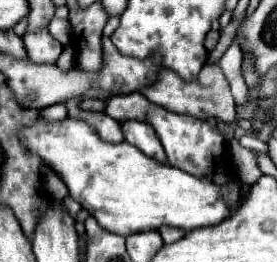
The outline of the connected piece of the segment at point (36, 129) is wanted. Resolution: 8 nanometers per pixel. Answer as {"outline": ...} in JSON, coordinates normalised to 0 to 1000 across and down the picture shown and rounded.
{"outline":[[[141,450],[76,504],[76,542],[235,687],[249,748],[271,771],[336,817],[379,878],[437,901],[574,878],[581,863],[697,878],[798,855],[863,802],[906,718],[870,695],[798,710],[755,679],[675,664],[523,595],[466,542],[372,542],[336,511],[329,481],[292,458],[235,450],[227,466],[177,473]]]}

